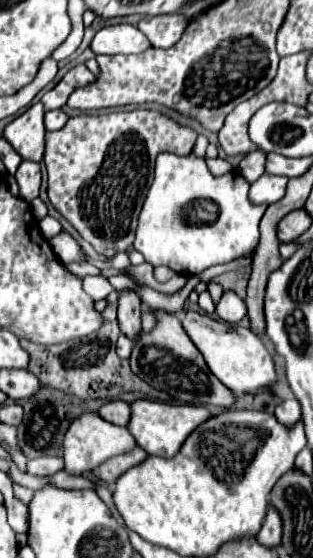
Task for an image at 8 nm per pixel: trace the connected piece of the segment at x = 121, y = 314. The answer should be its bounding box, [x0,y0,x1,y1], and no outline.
[118,292,142,342]

